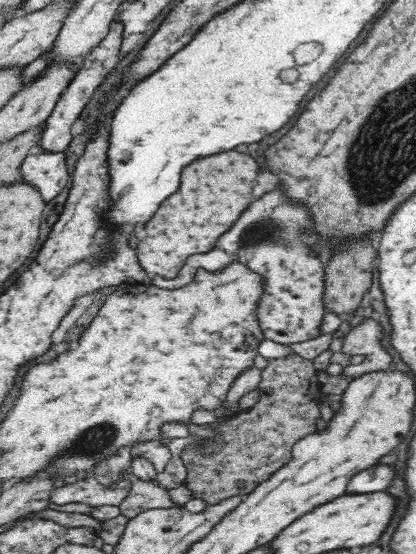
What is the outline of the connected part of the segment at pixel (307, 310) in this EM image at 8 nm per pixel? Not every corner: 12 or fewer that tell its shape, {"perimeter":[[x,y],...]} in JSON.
{"perimeter":[[278,191],[252,203],[194,269],[236,257],[266,275],[260,328],[290,345],[318,337],[326,264],[306,251],[310,219]]}

